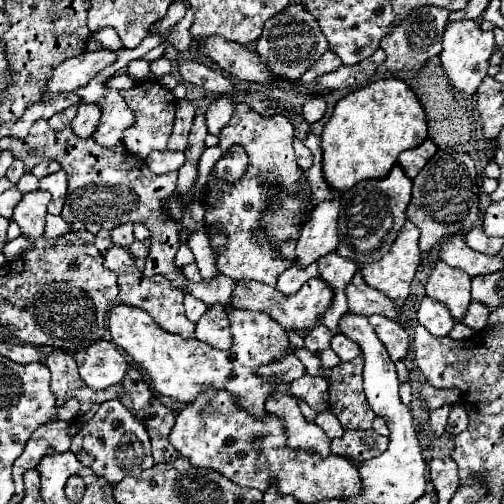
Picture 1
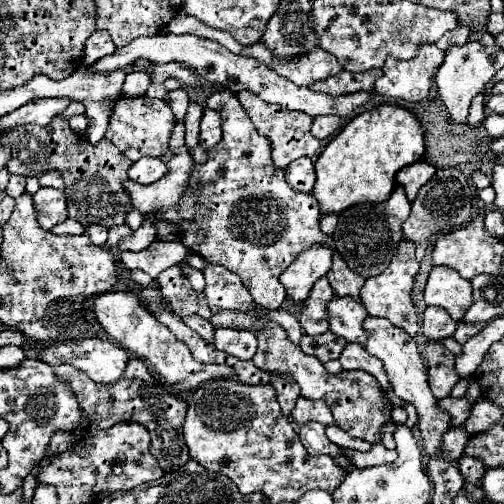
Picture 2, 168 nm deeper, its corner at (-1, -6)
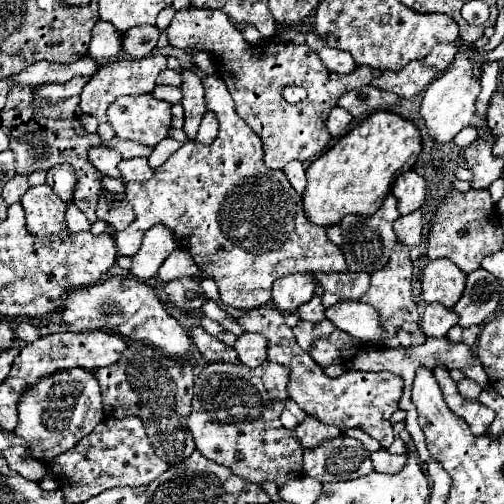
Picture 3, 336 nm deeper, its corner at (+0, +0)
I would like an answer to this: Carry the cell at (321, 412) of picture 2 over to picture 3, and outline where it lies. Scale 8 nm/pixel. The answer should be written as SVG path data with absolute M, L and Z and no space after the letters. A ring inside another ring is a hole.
M306 415L306 419L296 425L294 433L296 433L296 437L300 439L300 443L304 447L314 447L314 445L322 443L324 439L338 437L340 435L340 429L318 421L314 415Z

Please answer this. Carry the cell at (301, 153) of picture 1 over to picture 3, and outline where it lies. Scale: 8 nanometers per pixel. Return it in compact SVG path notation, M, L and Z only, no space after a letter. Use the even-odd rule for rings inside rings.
M290 161L290 163L284 167L284 173L286 173L290 185L292 185L298 193L304 193L304 187L306 187L306 163L304 163L304 161Z

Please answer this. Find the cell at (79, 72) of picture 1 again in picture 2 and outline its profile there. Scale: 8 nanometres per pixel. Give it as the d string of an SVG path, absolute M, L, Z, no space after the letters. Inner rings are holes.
M165 33L165 35L153 35L153 37L139 37L133 39L129 45L119 47L117 53L107 55L103 59L99 59L93 67L89 67L93 73L109 73L109 71L117 71L117 69L125 69L127 65L131 65L135 59L149 59L155 65L163 65L163 63L183 63L185 67L197 71L201 77L205 77L207 81L215 81L227 89L231 89L233 93L239 93L243 89L249 89L253 93L257 93L261 99L265 99L265 103L275 103L287 109L295 109L295 111L303 111L307 115L337 115L337 117L347 117L353 109L365 105L371 97L371 93L363 91L363 93L351 93L351 95L339 95L339 97L331 97L325 93L315 93L309 87L299 87L295 83L291 83L289 79L277 75L273 69L269 69L267 65L263 65L257 59L251 57L243 57L243 55L235 55L229 49L221 47L217 41L211 39L203 39L197 35L173 35L173 33Z

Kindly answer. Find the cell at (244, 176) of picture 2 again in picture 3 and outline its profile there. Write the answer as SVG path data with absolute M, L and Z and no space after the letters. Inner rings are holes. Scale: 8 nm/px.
M218 75L204 77L202 83L206 91L206 107L214 111L220 119L220 133L210 145L202 145L198 141L184 143L168 161L164 161L156 169L152 179L142 183L130 181L126 185L126 199L134 207L136 219L128 229L118 231L114 235L120 255L128 257L136 255L144 233L150 227L162 223L174 231L178 245L190 251L202 275L216 279L216 285L220 289L220 299L224 301L224 305L238 309L264 307L272 299L270 297L272 283L288 273L300 273L300 271L346 273L348 267L340 247L326 237L324 227L318 227L316 223L310 223L306 219L302 197L292 189L286 175L282 171L274 171L264 165L262 141L236 113L226 83Z

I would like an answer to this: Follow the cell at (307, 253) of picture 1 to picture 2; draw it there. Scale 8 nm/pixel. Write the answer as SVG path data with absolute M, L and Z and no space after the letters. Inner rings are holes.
M315 245L303 251L297 261L279 277L281 285L285 287L287 299L291 299L293 303L303 303L309 297L315 281L327 275L327 271L331 269L331 257L333 251L325 245Z

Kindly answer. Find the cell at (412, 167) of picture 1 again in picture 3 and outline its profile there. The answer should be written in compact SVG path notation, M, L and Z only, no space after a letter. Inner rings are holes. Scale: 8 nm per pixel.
M416 171L402 173L392 187L392 193L398 197L398 209L402 215L418 209L426 197L426 181Z

